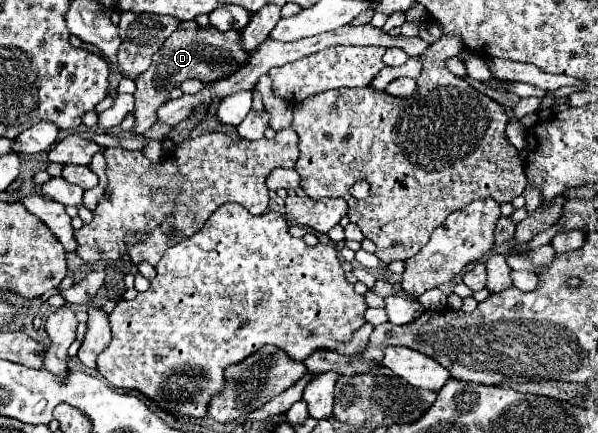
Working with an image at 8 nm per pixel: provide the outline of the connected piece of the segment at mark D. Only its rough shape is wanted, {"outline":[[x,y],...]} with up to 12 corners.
{"outline":[[181,21],[135,81],[135,125],[157,121],[185,79],[219,81],[245,65],[239,31]]}

